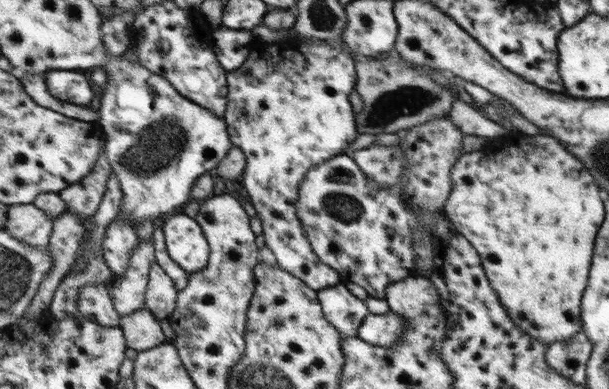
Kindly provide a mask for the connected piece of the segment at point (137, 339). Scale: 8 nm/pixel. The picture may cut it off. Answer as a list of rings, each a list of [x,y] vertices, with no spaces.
[[[142,308],[121,318],[128,346],[137,352],[154,349],[166,342],[159,319],[148,309]]]

